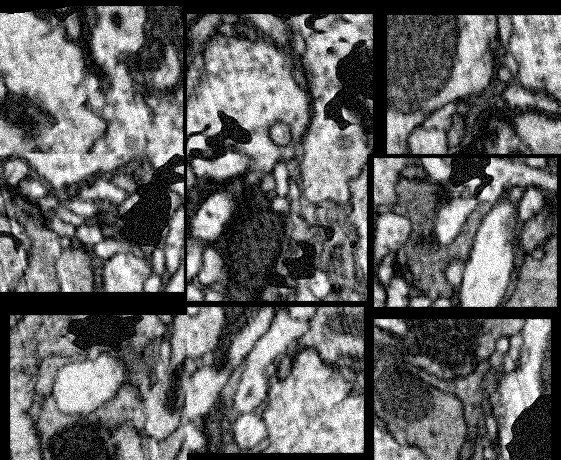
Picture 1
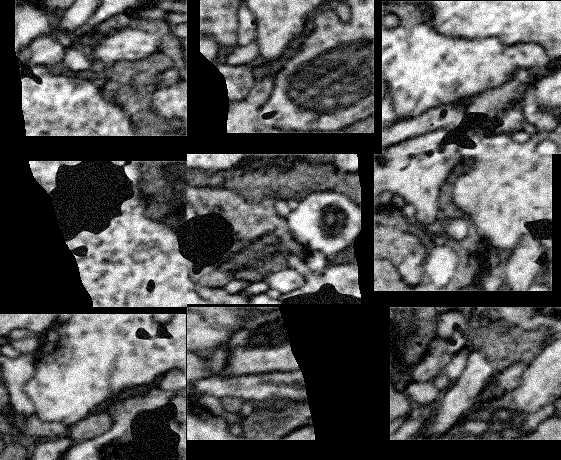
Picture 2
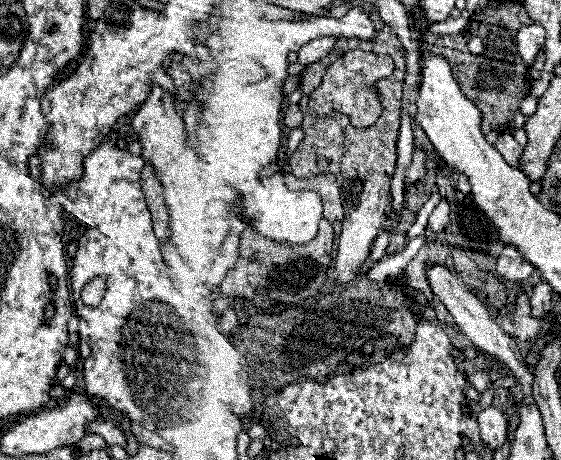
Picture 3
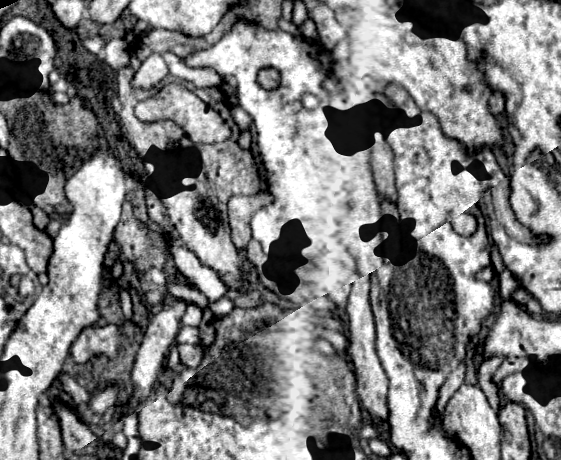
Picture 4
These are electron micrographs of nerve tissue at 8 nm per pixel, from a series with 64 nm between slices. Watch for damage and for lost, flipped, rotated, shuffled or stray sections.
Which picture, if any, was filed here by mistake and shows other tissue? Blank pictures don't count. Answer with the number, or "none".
none

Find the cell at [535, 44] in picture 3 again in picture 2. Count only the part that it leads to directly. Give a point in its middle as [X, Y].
[285, 282]

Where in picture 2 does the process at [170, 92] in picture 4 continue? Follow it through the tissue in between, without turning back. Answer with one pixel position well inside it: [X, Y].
[404, 250]

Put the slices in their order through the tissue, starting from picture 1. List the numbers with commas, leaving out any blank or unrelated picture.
1, 3, 4, 2

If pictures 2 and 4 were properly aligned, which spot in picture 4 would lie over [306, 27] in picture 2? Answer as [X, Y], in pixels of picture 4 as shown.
[482, 315]

